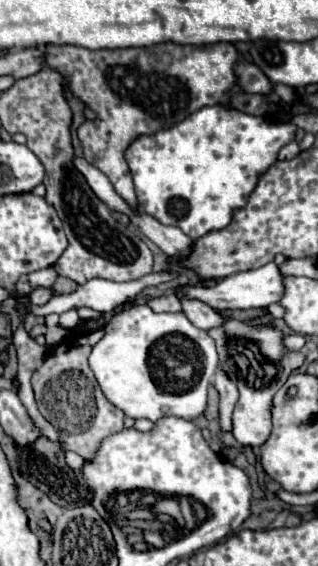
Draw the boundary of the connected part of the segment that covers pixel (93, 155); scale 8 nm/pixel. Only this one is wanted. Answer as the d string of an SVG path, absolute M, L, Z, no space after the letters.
M167 42L167 44L157 44L157 46L151 46L151 48L123 48L123 50L87 50L87 48L81 48L81 46L47 46L47 66L63 72L69 82L71 82L71 92L73 96L77 96L79 100L83 100L99 118L101 122L101 132L91 132L91 136L79 136L81 138L81 144L83 144L83 152L85 152L85 160L91 162L95 168L99 168L103 174L107 174L107 178L111 180L111 184L115 186L117 194L127 200L131 206L137 206L137 200L135 200L135 192L133 192L133 180L131 180L131 174L129 174L129 166L125 162L125 150L129 148L129 144L133 140L137 140L139 136L145 136L145 134L155 134L157 130L165 130L165 128L171 128L175 126L177 122L185 120L189 114L197 112L199 108L203 106L213 106L217 104L227 90L231 90L237 82L235 78L235 72L233 72L233 64L239 62L239 52L235 50L233 44L229 42L217 42L217 44L207 44L207 46L175 46L173 42Z

